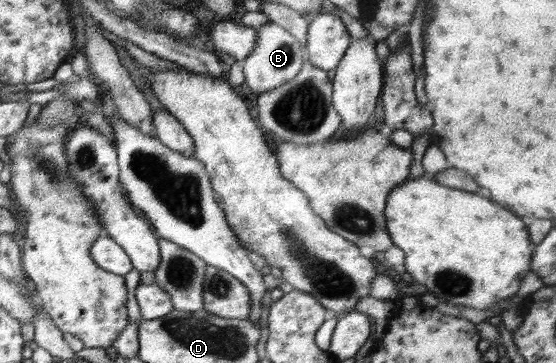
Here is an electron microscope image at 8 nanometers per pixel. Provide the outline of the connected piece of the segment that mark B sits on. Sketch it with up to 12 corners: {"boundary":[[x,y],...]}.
{"boundary":[[272,21],[243,59],[248,88],[278,89],[304,65],[305,52]]}

